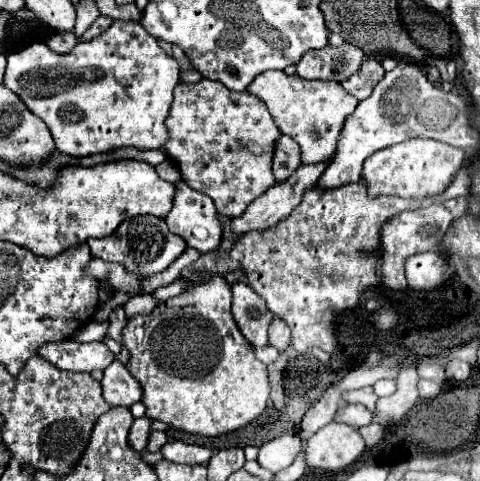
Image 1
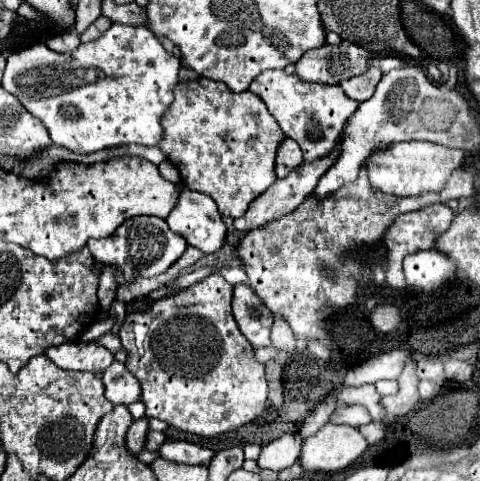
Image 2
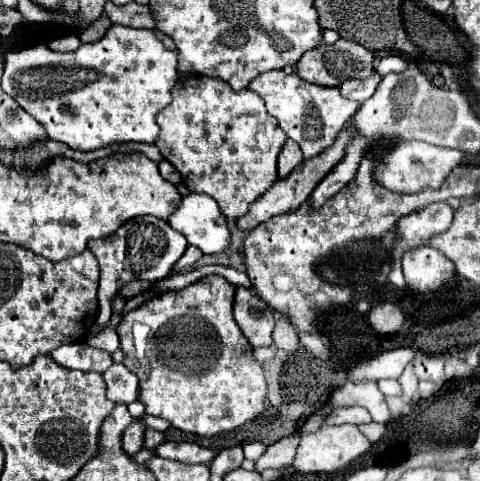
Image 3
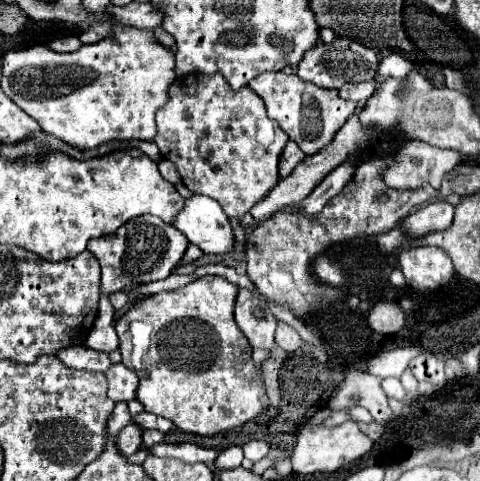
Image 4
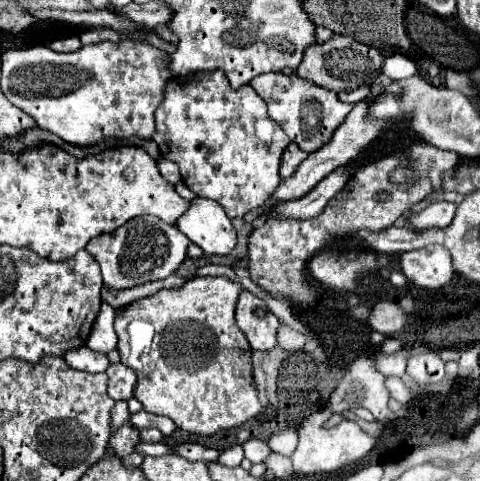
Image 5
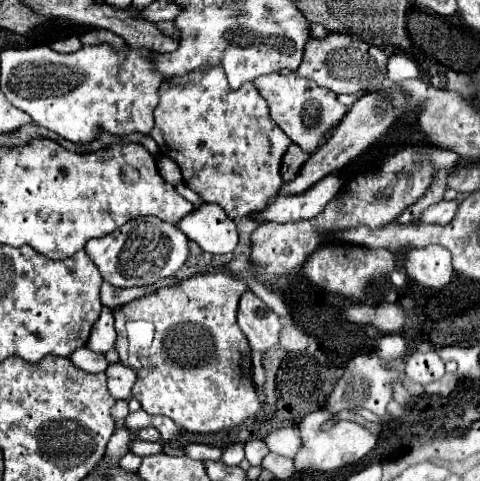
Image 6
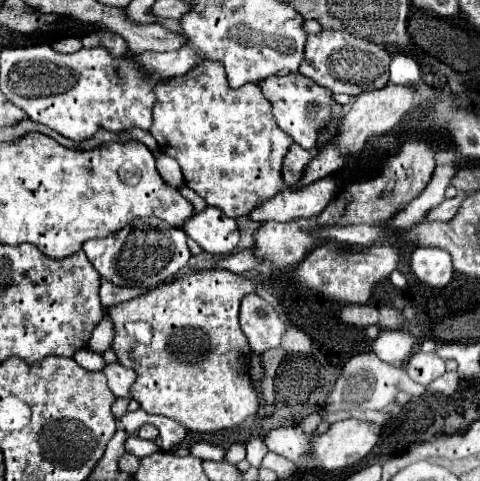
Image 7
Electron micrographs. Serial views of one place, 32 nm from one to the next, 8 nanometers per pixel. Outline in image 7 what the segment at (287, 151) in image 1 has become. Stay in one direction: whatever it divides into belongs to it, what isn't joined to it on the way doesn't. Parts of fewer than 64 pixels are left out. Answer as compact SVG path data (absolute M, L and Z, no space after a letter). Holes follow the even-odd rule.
M292 144L288 154L284 156L284 166L282 166L282 180L286 186L292 186L298 182L306 164L312 160L312 156L316 156L316 152L306 152L298 144Z

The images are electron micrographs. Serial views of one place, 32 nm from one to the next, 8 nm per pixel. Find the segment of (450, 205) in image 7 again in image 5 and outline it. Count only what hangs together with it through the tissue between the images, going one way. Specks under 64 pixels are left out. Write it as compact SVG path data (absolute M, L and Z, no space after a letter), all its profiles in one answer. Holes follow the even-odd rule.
M444 200L432 202L428 208L412 214L408 218L408 226L414 228L416 232L422 232L428 228L446 228L454 218L454 210L456 210L456 204L450 204Z

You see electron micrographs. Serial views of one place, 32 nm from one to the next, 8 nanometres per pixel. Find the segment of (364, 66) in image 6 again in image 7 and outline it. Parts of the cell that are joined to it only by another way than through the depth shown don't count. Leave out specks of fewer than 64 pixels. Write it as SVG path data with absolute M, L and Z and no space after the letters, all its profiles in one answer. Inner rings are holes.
M322 30L322 34L318 36L308 36L304 60L298 72L304 74L306 78L312 78L318 86L332 90L334 94L358 96L362 92L378 90L386 86L390 58L392 56L384 50L384 46L356 38L354 34L348 34L344 30L338 32Z

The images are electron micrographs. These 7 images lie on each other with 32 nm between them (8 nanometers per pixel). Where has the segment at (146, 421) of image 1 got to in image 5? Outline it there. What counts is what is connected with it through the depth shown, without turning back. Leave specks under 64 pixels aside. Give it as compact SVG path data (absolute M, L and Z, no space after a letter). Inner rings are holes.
M126 424L122 426L112 438L110 438L110 448L118 458L124 458L128 454L132 454L136 450L136 446L140 444L140 432L138 428Z

